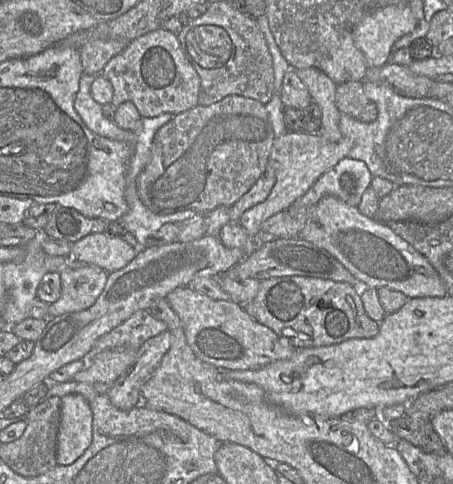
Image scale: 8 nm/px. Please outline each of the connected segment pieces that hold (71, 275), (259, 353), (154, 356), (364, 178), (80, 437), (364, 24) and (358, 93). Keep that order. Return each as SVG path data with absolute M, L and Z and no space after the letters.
M83 264L60 272L62 290L57 301L49 306L49 317L78 312L92 306L102 293L109 272L100 267Z
M188 286L174 289L166 298L181 320L187 342L192 351L202 361L218 369L257 369L278 360L289 359L297 350L297 348L290 345L288 338L278 336L273 330L248 315L243 307L244 305L231 300L214 300Z
M169 330L144 342L133 363L110 385L108 396L115 407L130 410L141 404L141 389L159 366L171 343Z
M343 158L326 171L291 208L307 211L325 196L334 196L357 207L365 190L370 188L372 179L373 175L364 161Z
M81 394L61 397L61 415L57 438L57 464L75 462L92 443L93 414L89 401Z
M408 4L390 5L369 13L353 30L353 40L364 54L368 67L381 67L391 61L392 47L403 36L420 29Z
M363 81L337 85L335 104L341 114L358 121L369 123L377 118L377 106L365 95Z

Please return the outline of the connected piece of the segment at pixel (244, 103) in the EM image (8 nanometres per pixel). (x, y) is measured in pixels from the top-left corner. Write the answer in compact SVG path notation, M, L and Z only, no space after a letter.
M230 95L221 101L209 105L197 105L194 108L173 116L173 118L163 125L154 135L151 149L151 158L147 166L138 175L136 180L137 193L142 203L153 213L158 215L169 215L185 210L194 210L197 213L207 213L219 206L231 207L245 193L247 193L255 182L264 173L269 159L270 152L275 140L275 134L269 119L266 107L261 102L252 98L246 98L240 95Z

